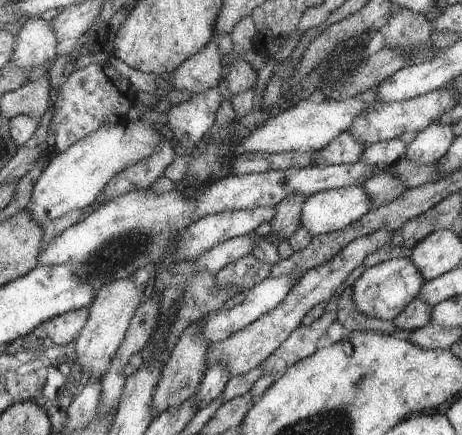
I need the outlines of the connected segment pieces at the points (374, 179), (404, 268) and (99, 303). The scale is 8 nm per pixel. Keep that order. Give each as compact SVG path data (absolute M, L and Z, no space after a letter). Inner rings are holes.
M388 171L379 172L366 179L361 186L370 195L371 202L374 203L372 209L383 207L389 202L395 201L408 189L403 180L397 179Z
M409 257L391 259L367 268L352 285L352 300L366 316L392 320L399 316L418 296L426 280Z
M135 274L104 285L98 292L89 307L90 320L84 325L82 332L74 340L76 342L76 360L84 374L92 379L102 378L107 371L112 357L116 354L122 340L124 340L126 329L136 312L140 303L143 302L142 286L134 284Z

